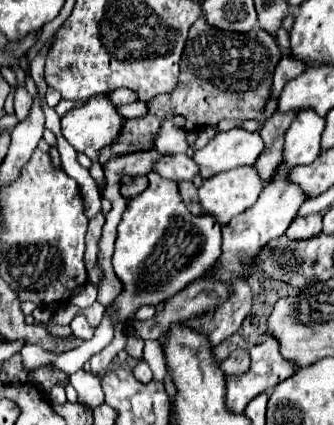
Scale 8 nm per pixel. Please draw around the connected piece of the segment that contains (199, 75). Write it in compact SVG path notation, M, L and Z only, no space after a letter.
M199 18L189 30L189 38L181 58L181 74L177 88L169 94L161 94L155 100L147 102L147 114L141 116L145 124L141 124L141 118L127 120L113 144L101 150L99 162L105 164L115 154L119 156L137 150L151 150L161 122L175 114L185 118L187 132L193 132L195 128L203 126L215 128L225 118L249 120L259 116L267 104L273 70L279 60L281 50L275 38L259 26L245 34L219 32L217 28L209 26L203 18Z

